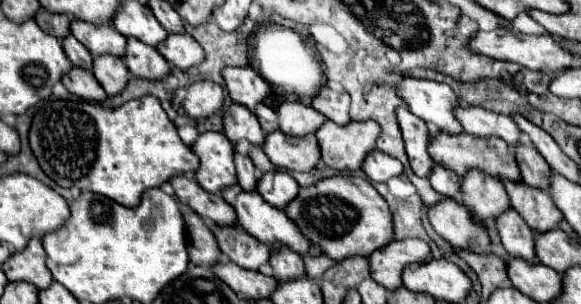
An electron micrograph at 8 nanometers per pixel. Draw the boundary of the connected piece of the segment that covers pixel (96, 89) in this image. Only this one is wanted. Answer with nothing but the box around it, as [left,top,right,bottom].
[61,68,107,102]

